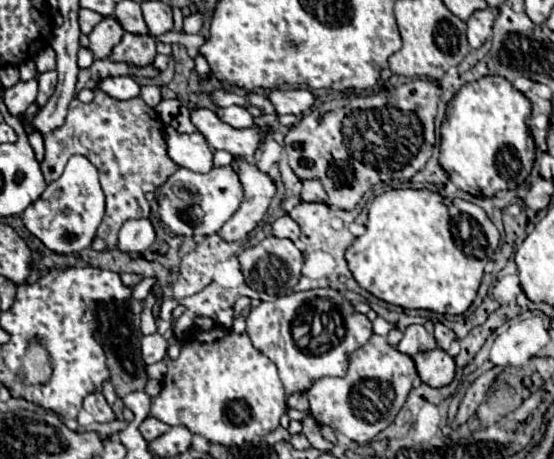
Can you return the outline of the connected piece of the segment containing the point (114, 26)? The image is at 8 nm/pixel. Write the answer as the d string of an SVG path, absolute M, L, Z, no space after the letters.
M103 18L95 30L89 34L89 50L95 58L109 58L115 44L121 42L125 30L115 18Z

